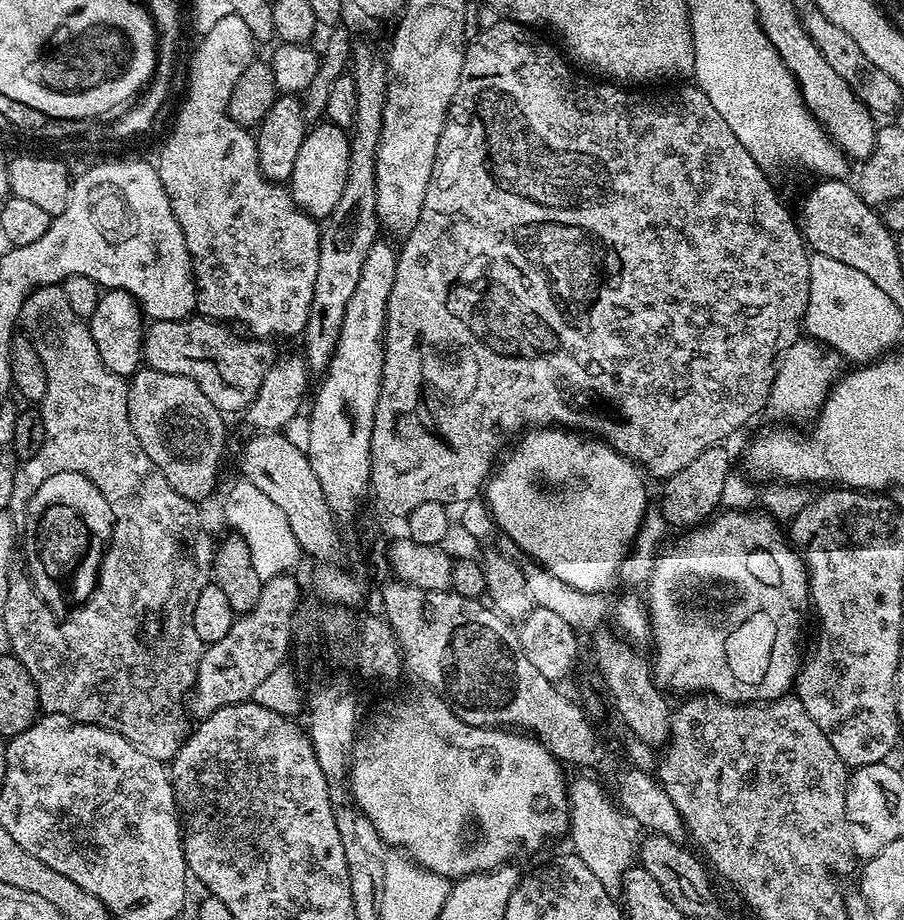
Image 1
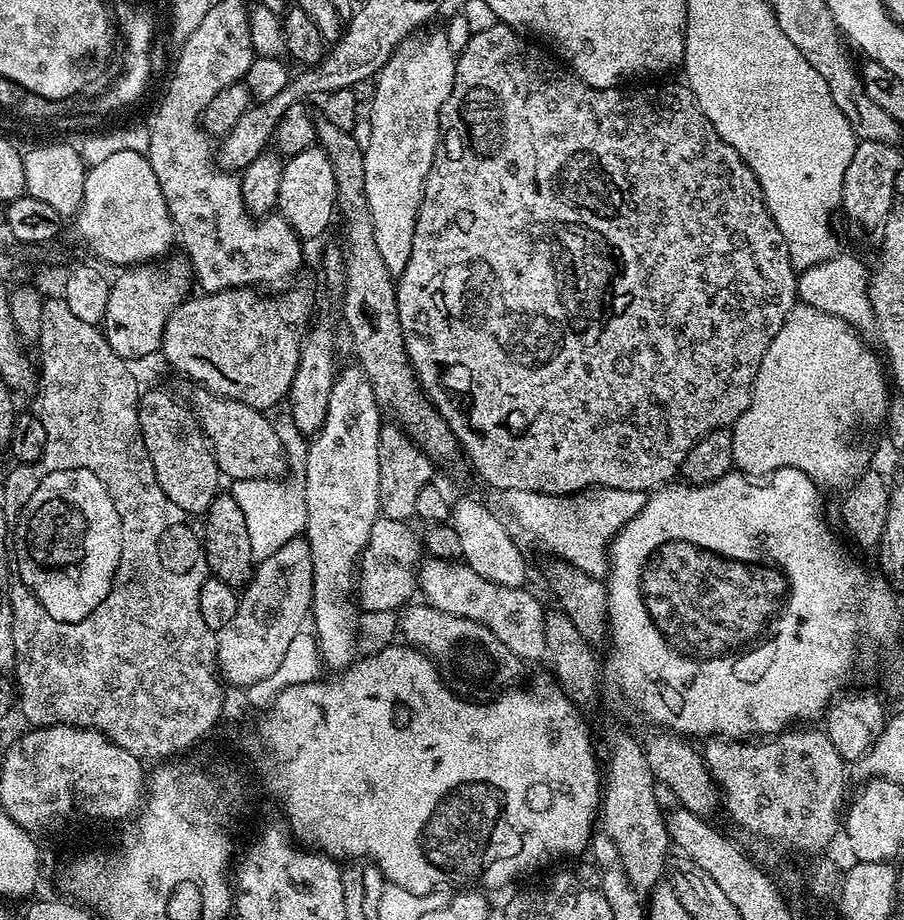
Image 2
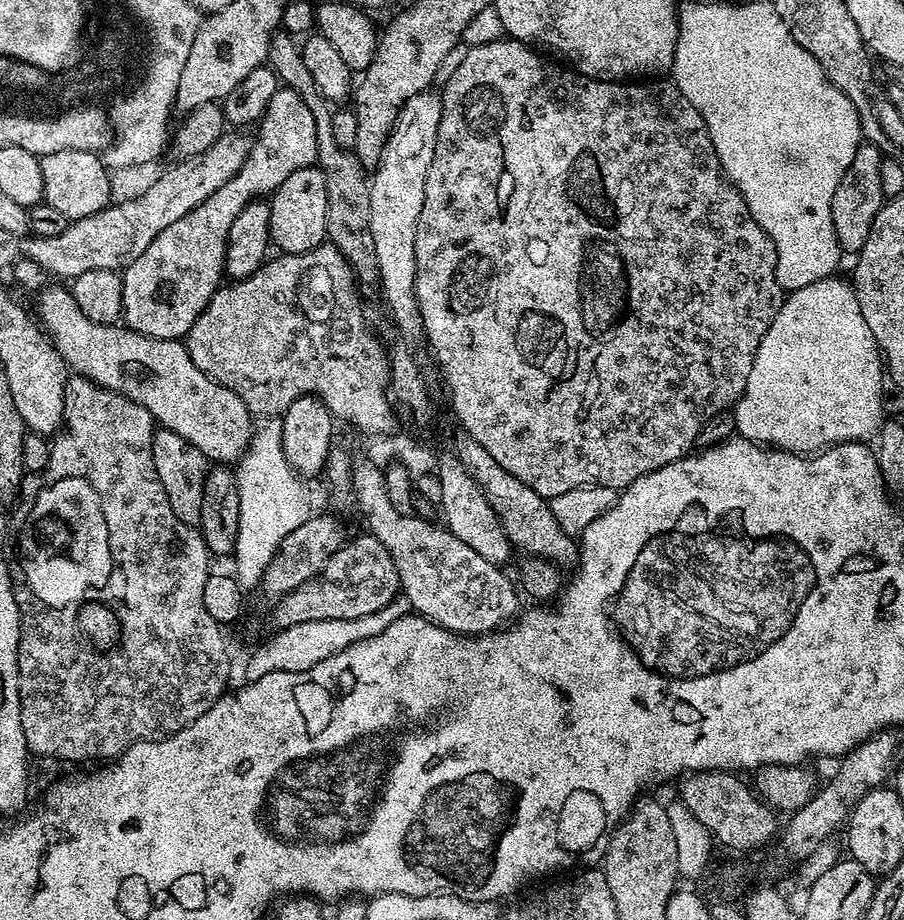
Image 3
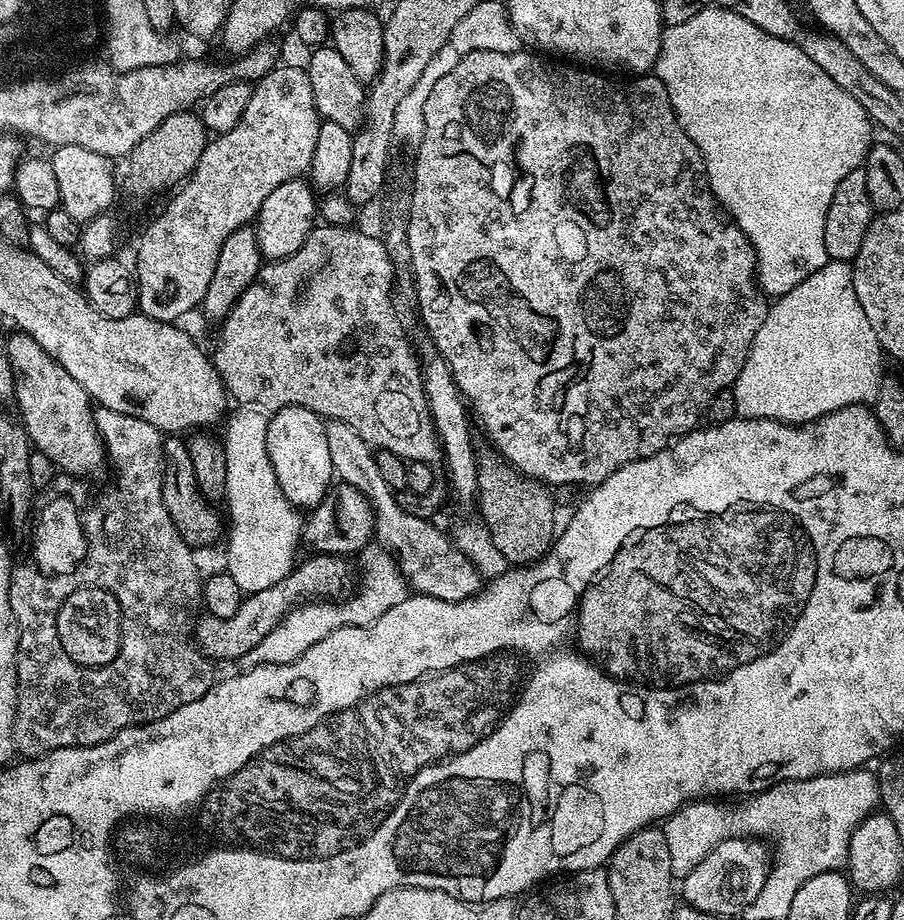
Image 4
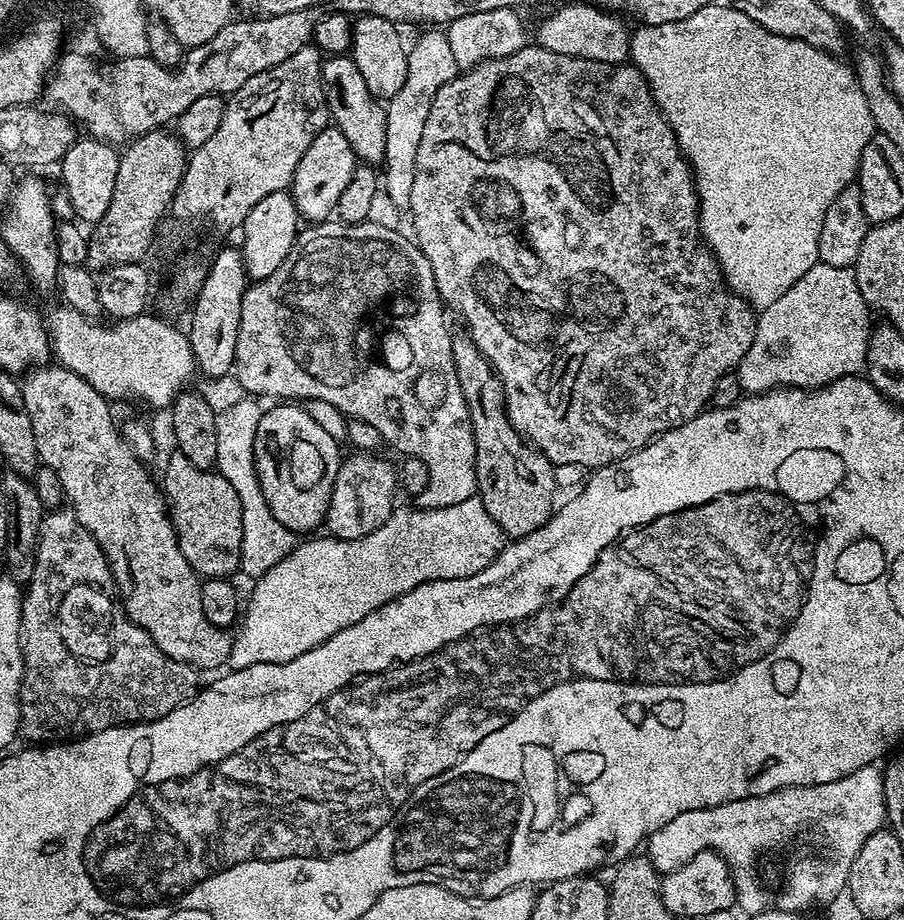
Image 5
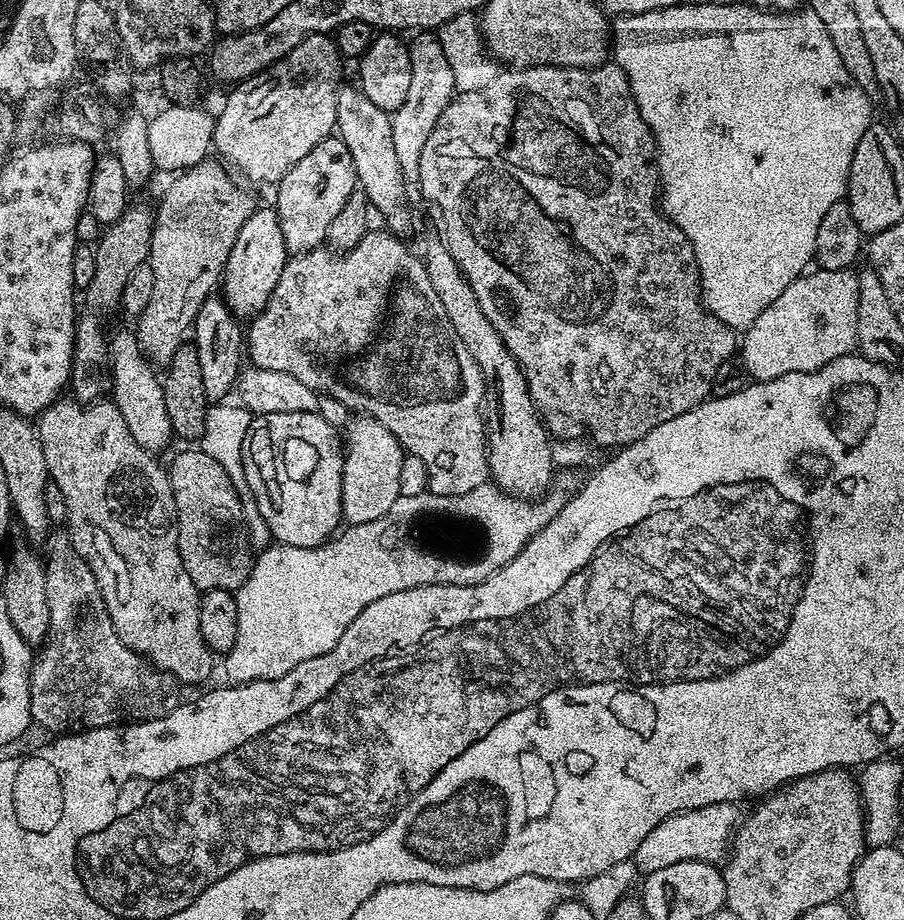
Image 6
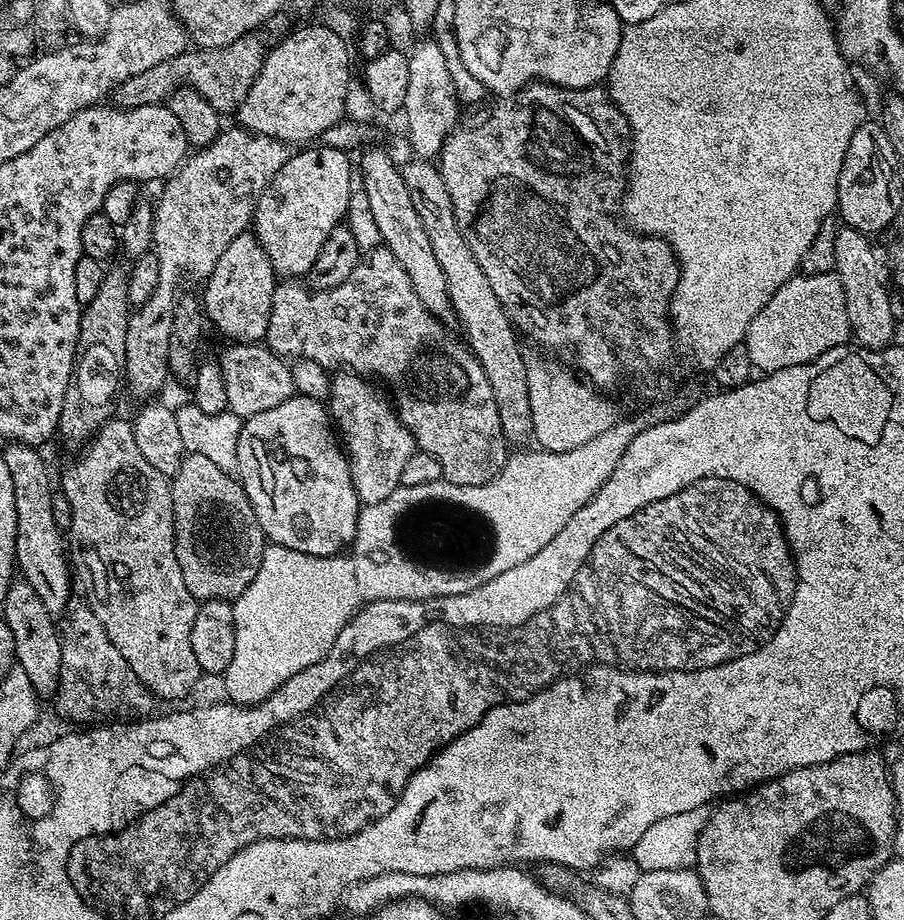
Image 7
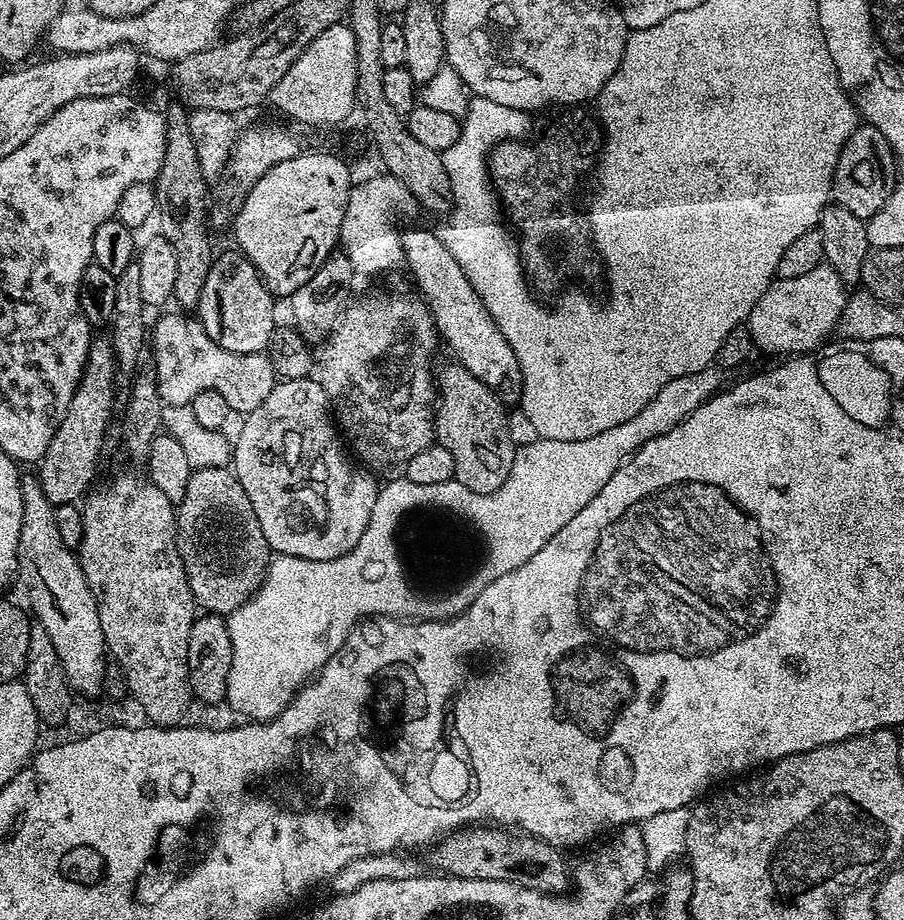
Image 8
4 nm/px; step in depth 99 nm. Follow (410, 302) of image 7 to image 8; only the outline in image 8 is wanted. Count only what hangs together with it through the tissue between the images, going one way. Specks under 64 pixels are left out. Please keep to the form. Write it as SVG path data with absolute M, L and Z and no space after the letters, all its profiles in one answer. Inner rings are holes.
M449 362L438 372L438 403L434 409L435 439L454 457L454 479L474 494L494 494L503 486L514 465L517 441L512 441L512 428L508 425L508 412L499 400L470 370L461 364Z

